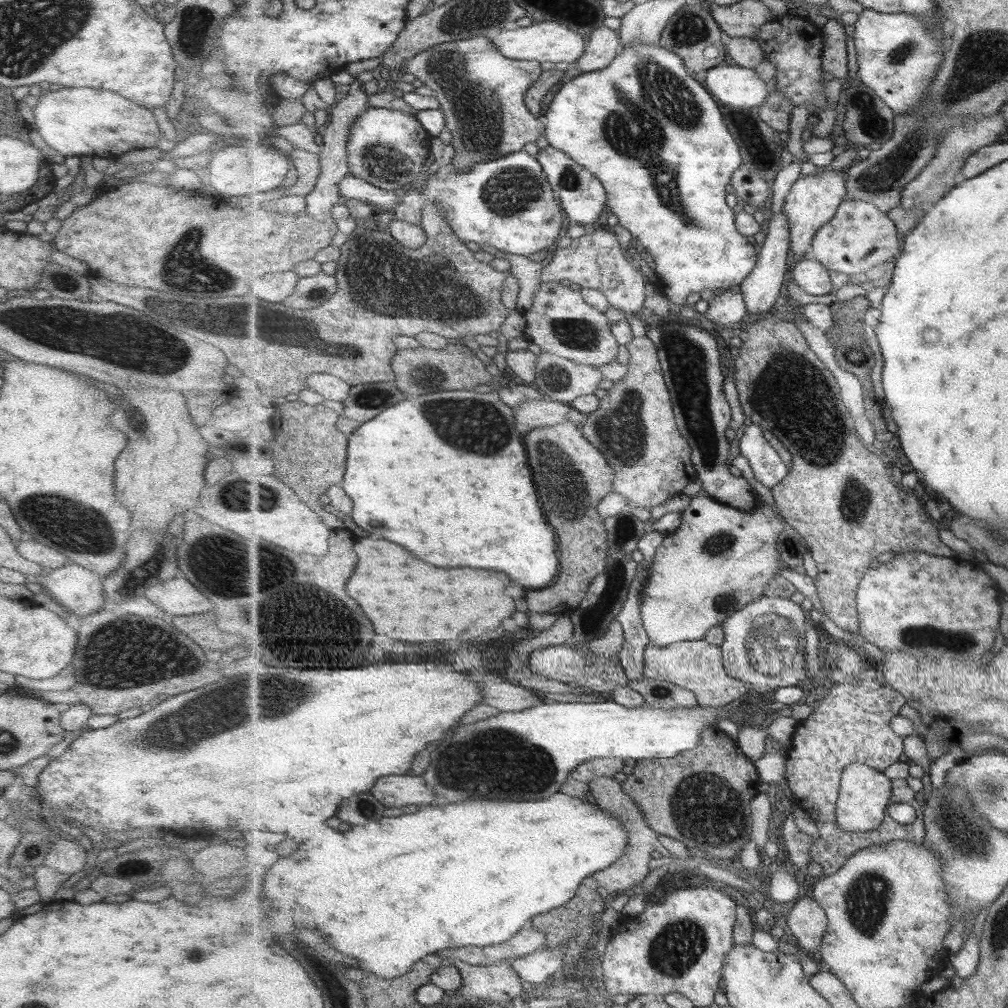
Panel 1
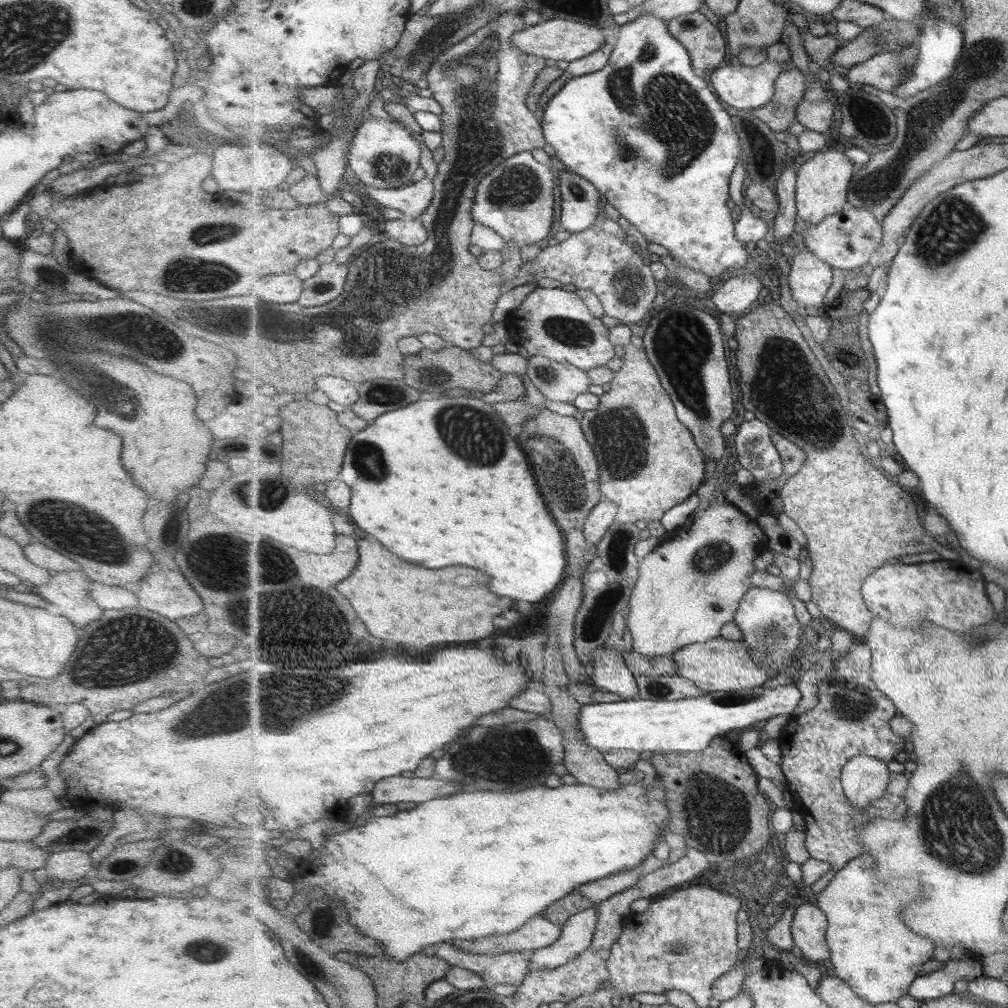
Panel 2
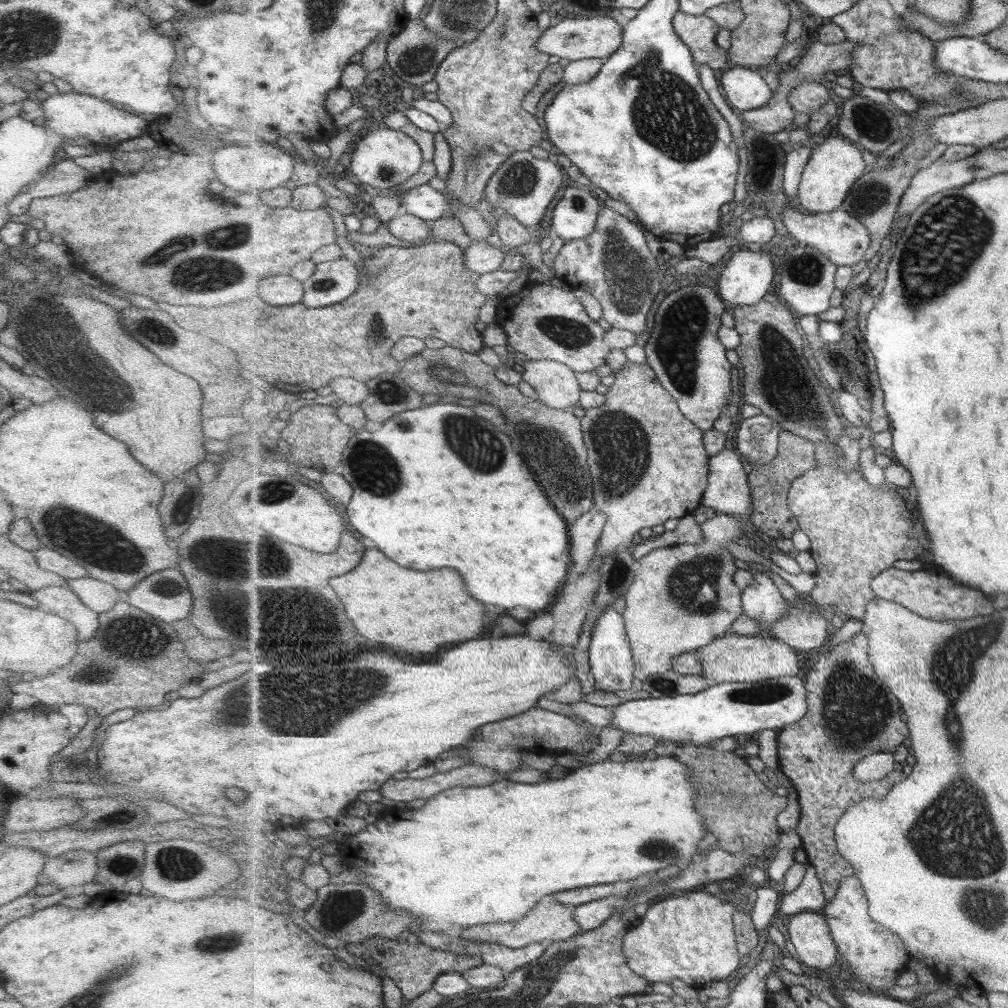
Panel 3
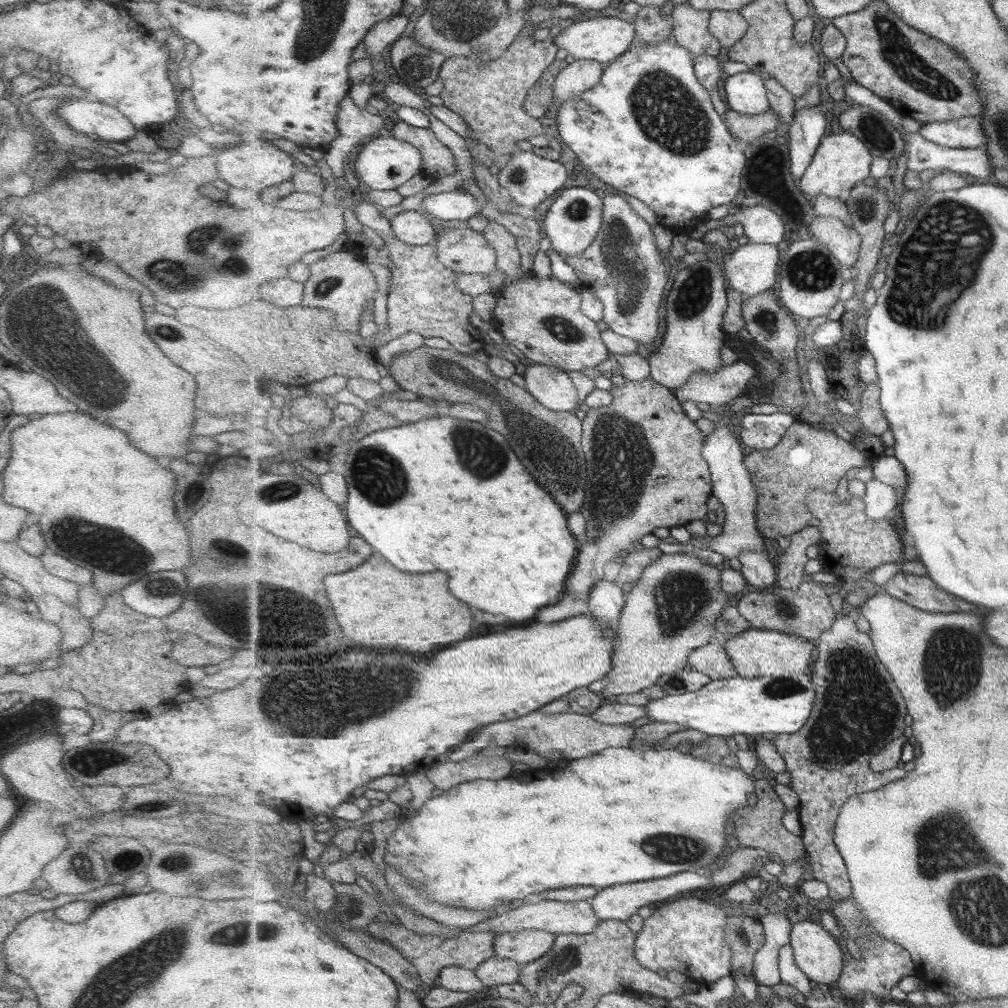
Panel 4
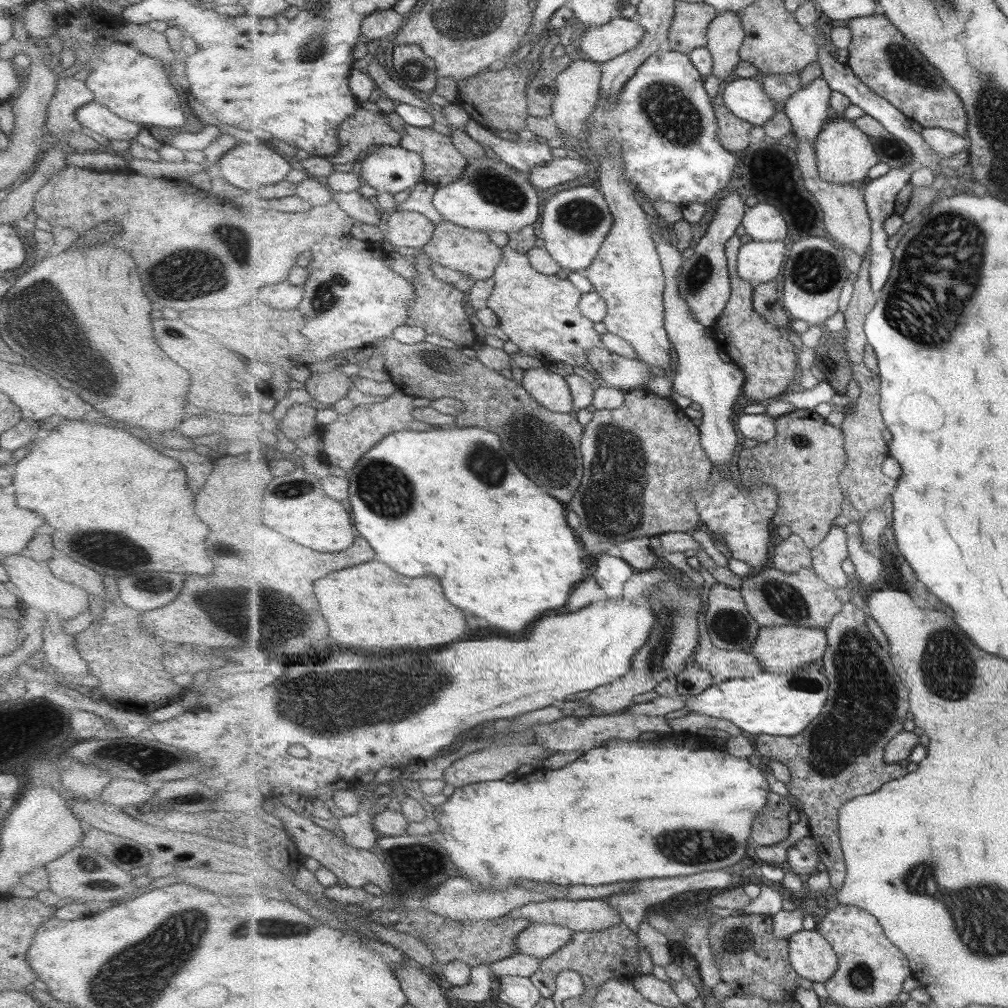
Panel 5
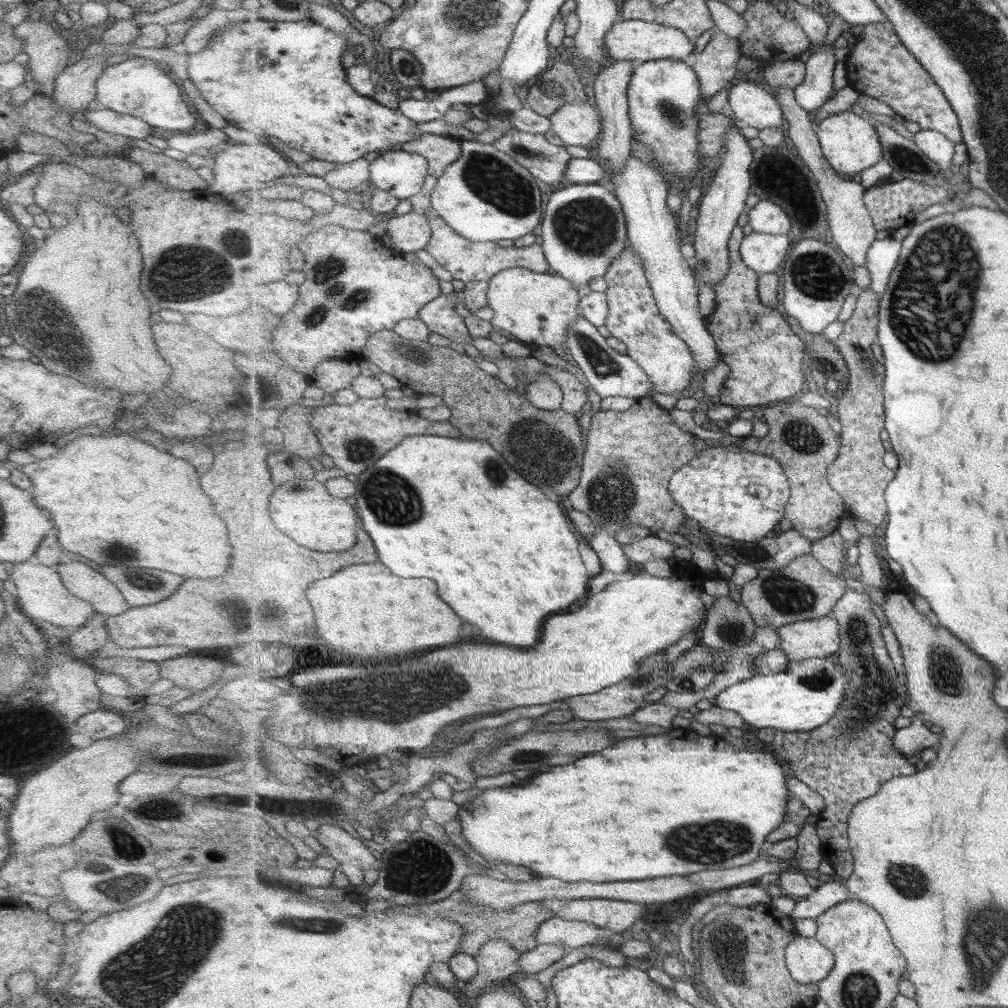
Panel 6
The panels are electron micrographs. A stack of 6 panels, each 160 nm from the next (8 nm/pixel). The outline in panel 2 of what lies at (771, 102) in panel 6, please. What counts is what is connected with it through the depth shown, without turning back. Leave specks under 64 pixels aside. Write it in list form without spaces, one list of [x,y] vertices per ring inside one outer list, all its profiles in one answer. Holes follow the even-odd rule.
[[[768,60],[757,67],[726,66],[715,70],[709,81],[726,107],[751,108],[753,111],[773,100],[776,82],[784,66]]]

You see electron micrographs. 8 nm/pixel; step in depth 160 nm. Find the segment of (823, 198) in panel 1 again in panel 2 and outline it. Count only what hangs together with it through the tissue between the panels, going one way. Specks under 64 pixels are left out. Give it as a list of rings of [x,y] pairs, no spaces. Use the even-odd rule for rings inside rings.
[[[837,149],[820,151],[798,168],[796,205],[798,216],[808,222],[807,226],[819,224],[828,216],[840,213],[848,206],[850,184],[857,169],[843,151]]]

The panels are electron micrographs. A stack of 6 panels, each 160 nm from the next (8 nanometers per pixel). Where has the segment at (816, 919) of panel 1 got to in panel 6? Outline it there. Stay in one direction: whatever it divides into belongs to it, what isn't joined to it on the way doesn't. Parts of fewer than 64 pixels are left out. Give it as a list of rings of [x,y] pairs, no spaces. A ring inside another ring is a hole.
[[[798,937],[786,951],[792,978],[801,984],[821,983],[836,967],[836,957],[816,937]]]

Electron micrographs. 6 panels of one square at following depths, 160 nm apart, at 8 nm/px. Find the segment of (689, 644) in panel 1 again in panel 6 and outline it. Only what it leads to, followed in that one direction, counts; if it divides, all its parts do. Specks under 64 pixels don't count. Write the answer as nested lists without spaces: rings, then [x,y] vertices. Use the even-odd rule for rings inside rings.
[[[832,615],[783,625],[778,629],[778,634],[780,634],[780,649],[788,654],[790,662],[834,657],[841,648],[840,624]]]

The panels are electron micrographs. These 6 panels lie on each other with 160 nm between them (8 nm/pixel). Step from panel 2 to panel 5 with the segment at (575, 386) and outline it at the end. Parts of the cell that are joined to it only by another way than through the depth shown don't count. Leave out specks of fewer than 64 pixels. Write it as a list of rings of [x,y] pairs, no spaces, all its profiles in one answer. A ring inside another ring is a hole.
[[[545,365],[523,372],[521,383],[545,408],[561,414],[574,414],[574,396],[566,377],[551,372]]]

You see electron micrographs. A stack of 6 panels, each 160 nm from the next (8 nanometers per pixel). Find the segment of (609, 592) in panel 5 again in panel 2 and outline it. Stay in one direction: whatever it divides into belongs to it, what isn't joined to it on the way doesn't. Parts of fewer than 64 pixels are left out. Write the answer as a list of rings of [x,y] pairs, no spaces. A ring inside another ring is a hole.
[[[606,645],[610,650],[601,649],[594,657],[593,680],[601,690],[620,695],[624,700],[637,698],[640,688],[636,676],[629,670],[620,650]]]

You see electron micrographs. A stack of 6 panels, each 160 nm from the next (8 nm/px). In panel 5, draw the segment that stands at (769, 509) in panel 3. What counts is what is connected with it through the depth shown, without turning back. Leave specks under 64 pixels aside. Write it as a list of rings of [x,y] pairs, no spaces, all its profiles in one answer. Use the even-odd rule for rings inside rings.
[[[795,409],[791,413],[779,416],[776,420],[776,427],[778,431],[773,440],[761,442],[753,448],[743,448],[740,451],[737,459],[740,473],[744,476],[747,486],[757,482],[779,488],[779,508],[772,523],[777,526],[785,524],[792,534],[801,536],[807,546],[813,550],[827,539],[834,526],[833,520],[843,509],[845,496],[841,488],[840,477],[843,469],[847,468],[846,436],[843,428],[832,426],[823,416],[813,410]]]

